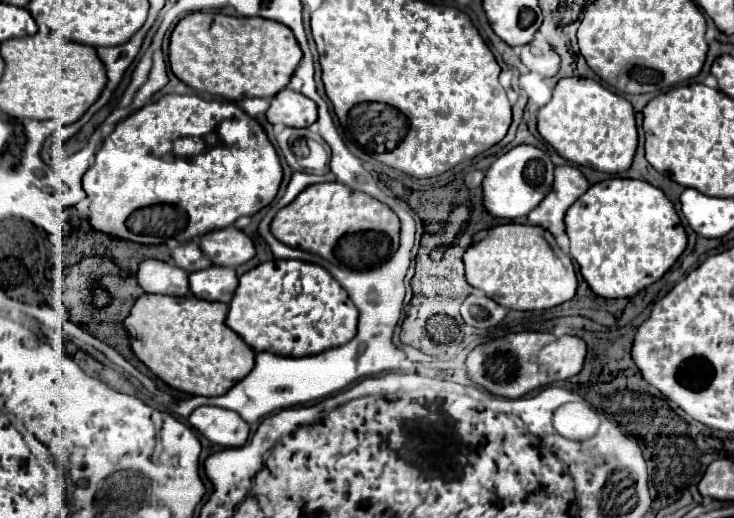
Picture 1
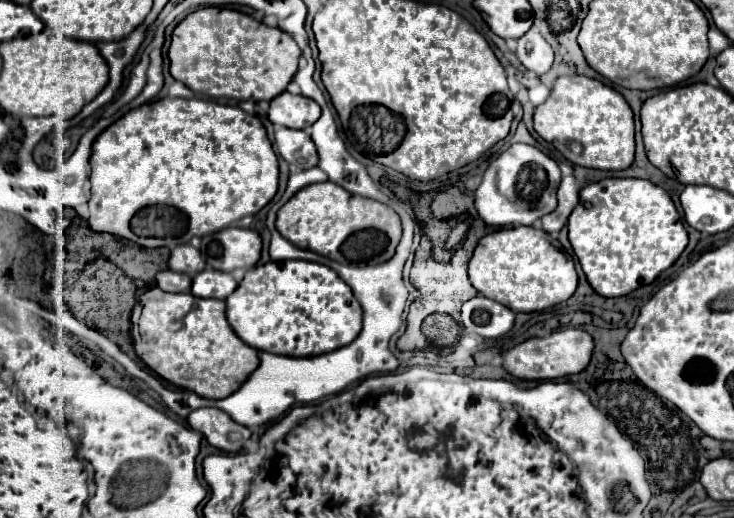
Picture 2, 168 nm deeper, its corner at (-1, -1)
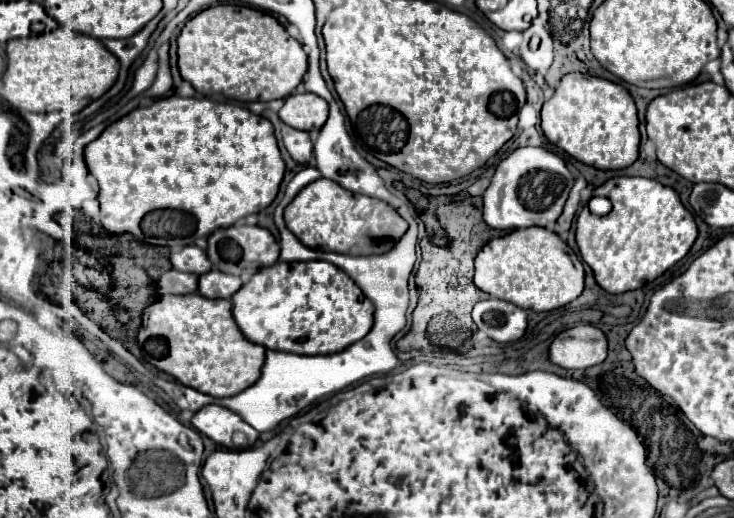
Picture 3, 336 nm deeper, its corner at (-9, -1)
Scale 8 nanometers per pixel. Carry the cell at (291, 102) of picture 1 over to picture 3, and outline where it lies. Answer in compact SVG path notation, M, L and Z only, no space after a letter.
M290 94L278 116L284 124L294 126L298 130L314 130L322 128L328 118L328 104L316 94Z

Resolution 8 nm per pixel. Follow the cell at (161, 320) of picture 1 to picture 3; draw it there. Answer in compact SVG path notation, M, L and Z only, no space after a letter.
M186 294L186 296L162 296L154 304L150 304L142 312L142 326L138 332L138 346L142 348L144 360L156 366L158 370L174 376L182 384L210 394L214 398L234 396L248 386L252 386L260 378L260 370L264 364L266 348L250 342L238 330L238 324L232 318L232 302L230 300L210 300L202 294Z

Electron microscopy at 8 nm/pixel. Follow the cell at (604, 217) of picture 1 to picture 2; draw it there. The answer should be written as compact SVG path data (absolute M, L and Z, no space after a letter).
M606 178L582 188L580 204L568 218L568 238L590 286L606 298L626 296L644 284L652 284L678 260L688 244L686 228L682 226L680 214L668 192L648 180L638 178Z

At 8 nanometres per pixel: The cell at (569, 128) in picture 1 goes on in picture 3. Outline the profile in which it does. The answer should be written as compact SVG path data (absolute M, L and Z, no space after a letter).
M572 72L560 80L554 96L542 106L542 132L572 158L598 170L620 170L638 158L640 132L630 92L596 76Z

